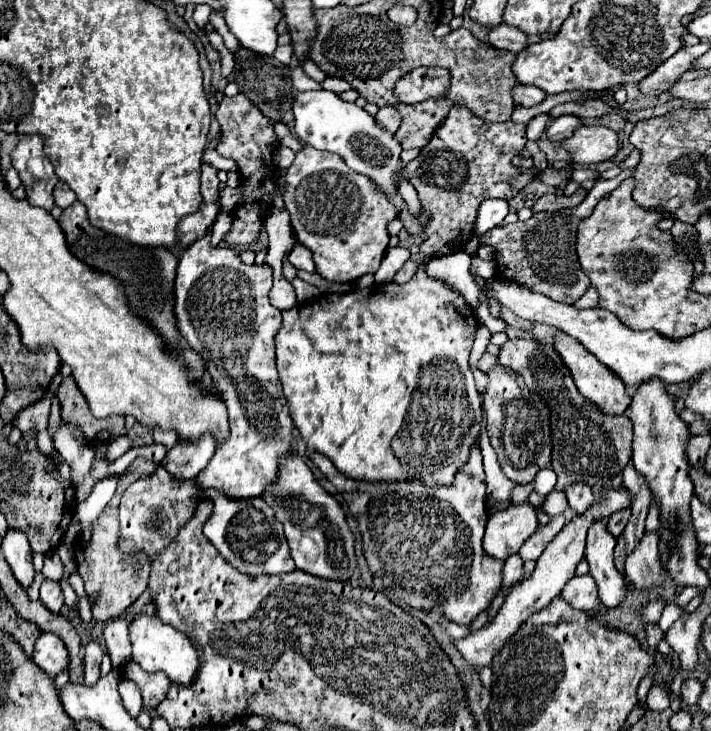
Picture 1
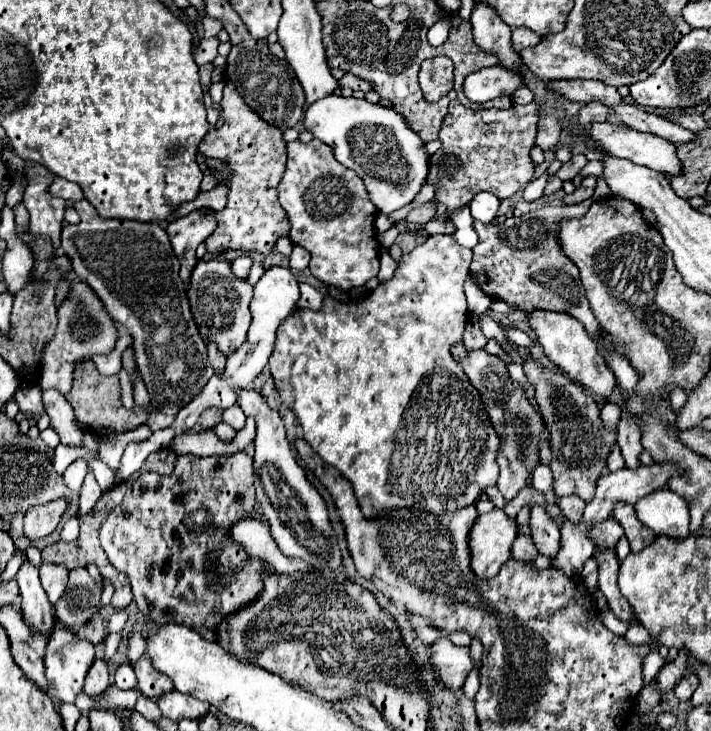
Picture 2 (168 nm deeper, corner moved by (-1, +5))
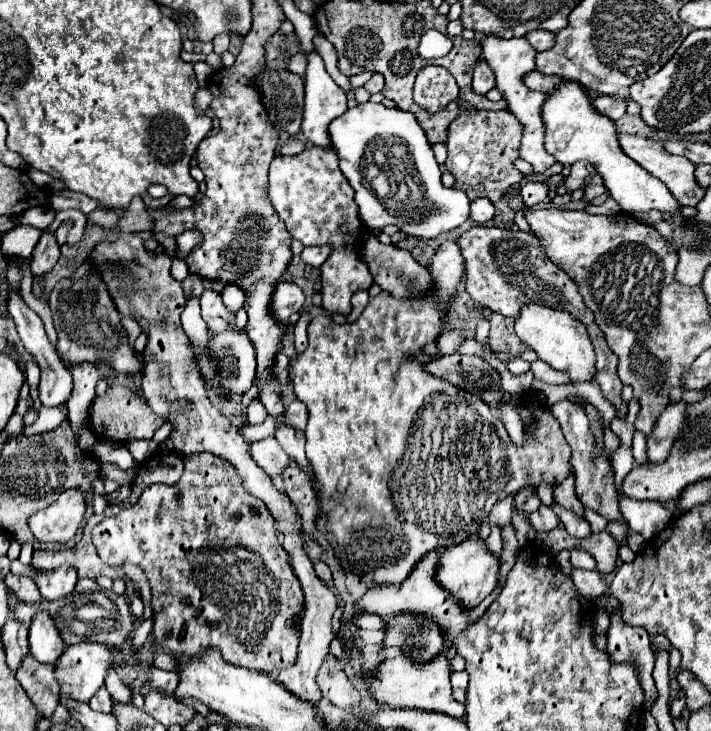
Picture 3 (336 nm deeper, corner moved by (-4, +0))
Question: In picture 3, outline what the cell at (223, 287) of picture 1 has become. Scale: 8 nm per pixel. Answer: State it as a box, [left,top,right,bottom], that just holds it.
[200,291,234,335]

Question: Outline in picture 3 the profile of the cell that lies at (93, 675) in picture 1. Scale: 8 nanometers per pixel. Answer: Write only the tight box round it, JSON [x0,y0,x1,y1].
[90,687,112,713]

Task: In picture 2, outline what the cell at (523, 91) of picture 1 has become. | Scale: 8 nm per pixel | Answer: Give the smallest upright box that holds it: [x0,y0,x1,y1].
[463,66,527,102]

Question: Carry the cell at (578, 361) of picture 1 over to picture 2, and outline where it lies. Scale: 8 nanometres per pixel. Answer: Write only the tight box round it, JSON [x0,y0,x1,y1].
[529,310,617,398]

